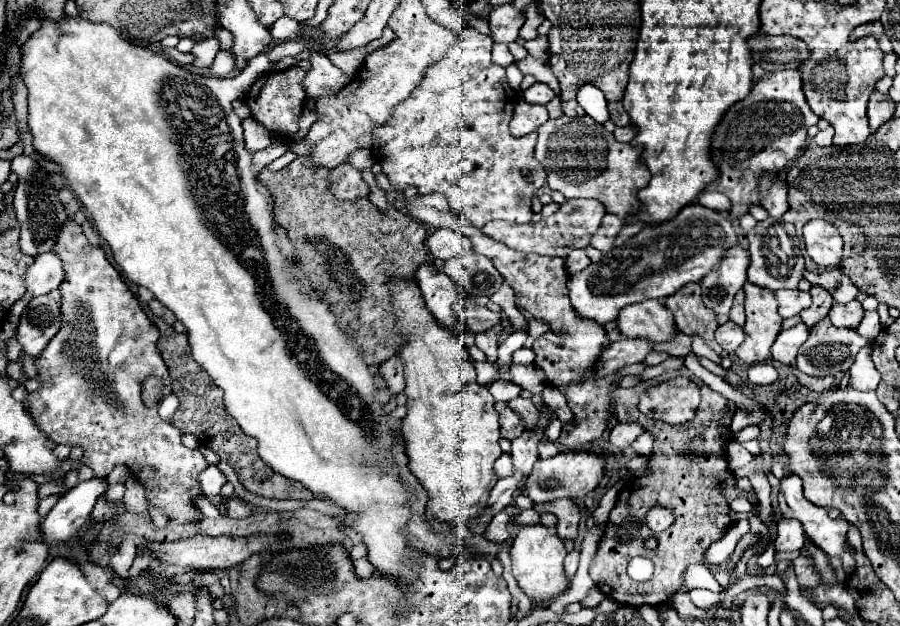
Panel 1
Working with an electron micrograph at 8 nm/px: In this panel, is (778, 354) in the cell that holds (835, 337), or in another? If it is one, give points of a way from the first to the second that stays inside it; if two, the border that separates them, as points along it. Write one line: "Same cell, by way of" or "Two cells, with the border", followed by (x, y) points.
Two cells, with the border (794, 365), (799, 349), (802, 347), (802, 344), (806, 343), (807, 337), (809, 336), (809, 329)

